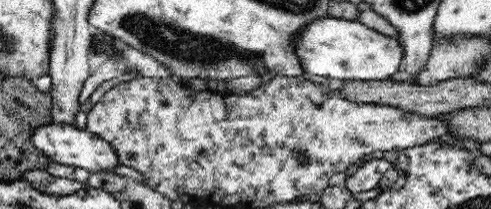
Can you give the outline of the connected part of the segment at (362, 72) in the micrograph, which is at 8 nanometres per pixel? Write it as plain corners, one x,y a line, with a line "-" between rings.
324,17
312,21
308,29
303,29
298,39
299,61
308,76
325,81
334,77
346,80
388,80
400,73
403,46
394,37
369,29
358,20

